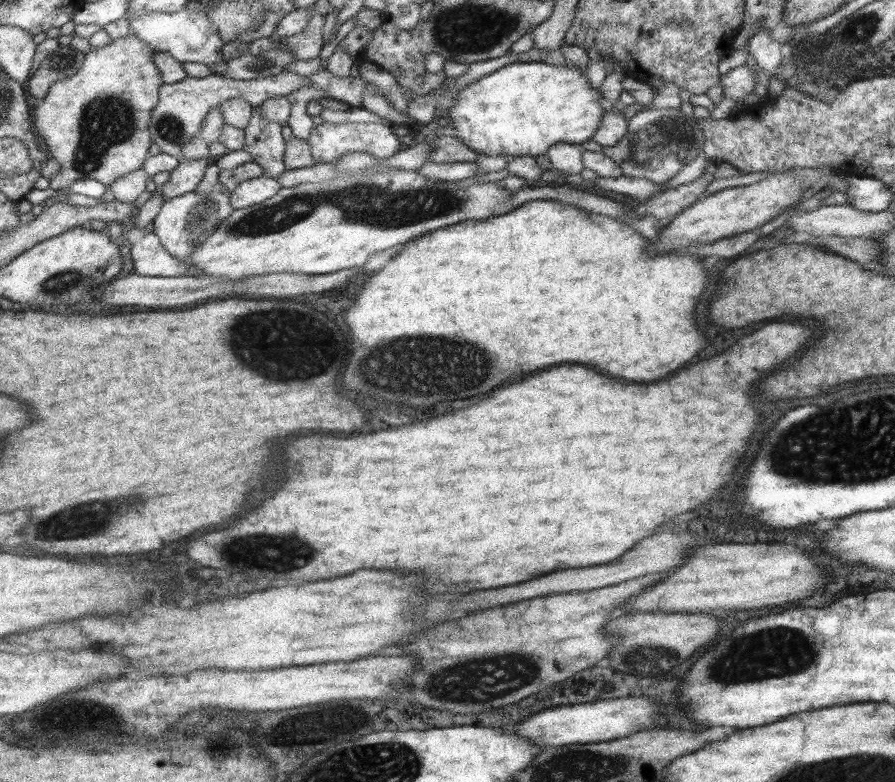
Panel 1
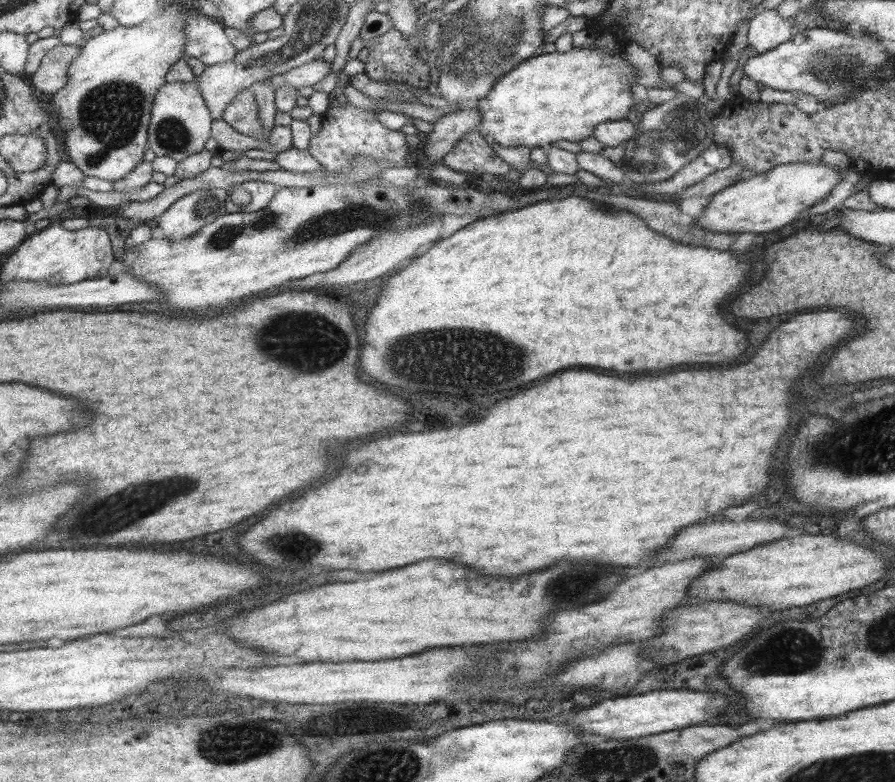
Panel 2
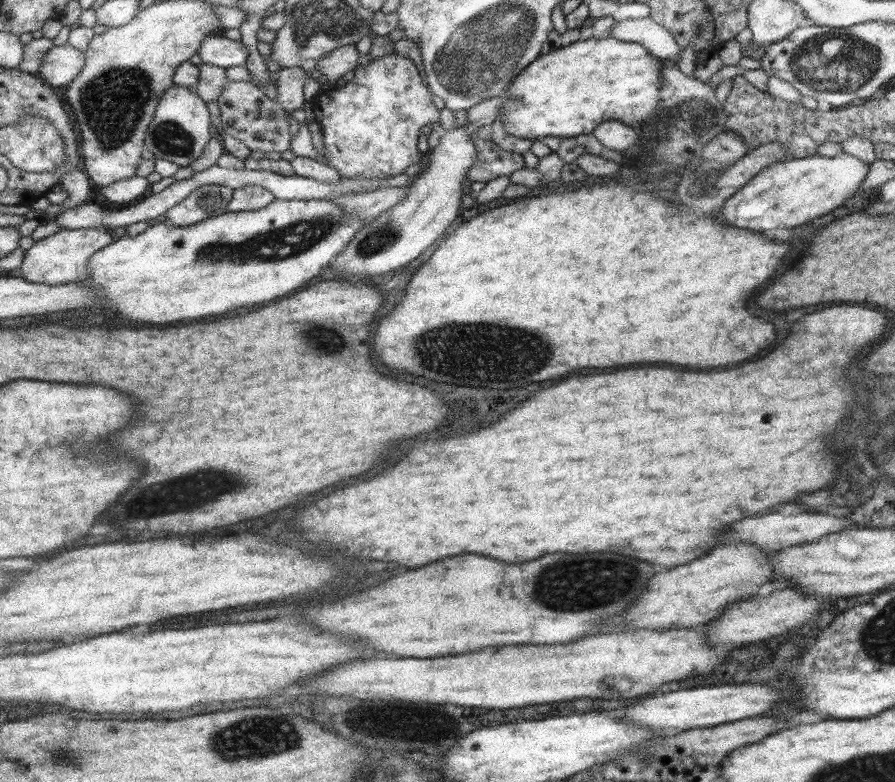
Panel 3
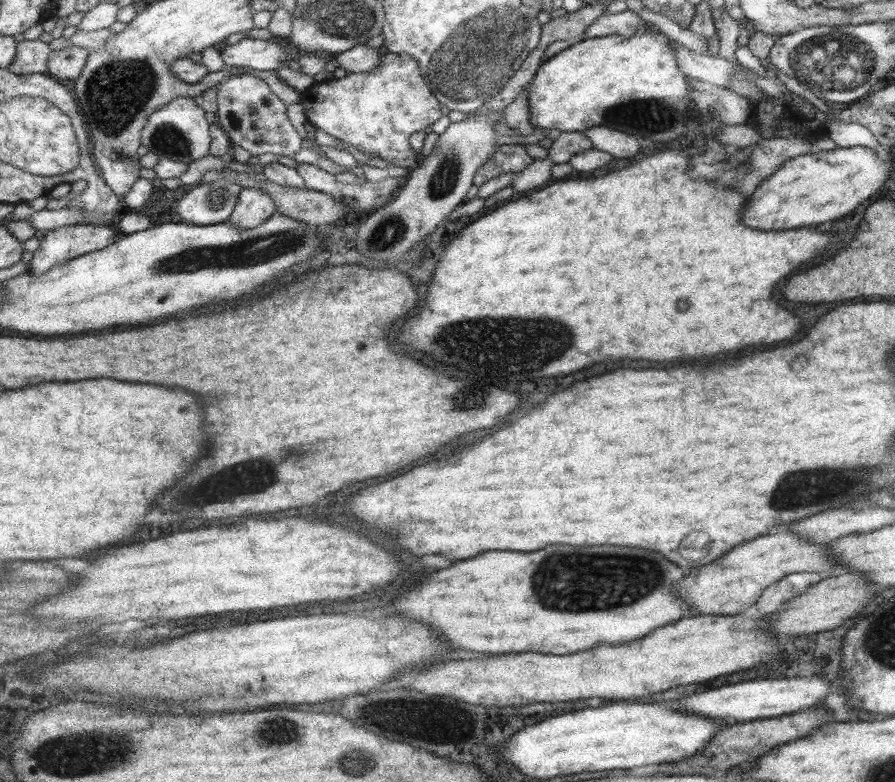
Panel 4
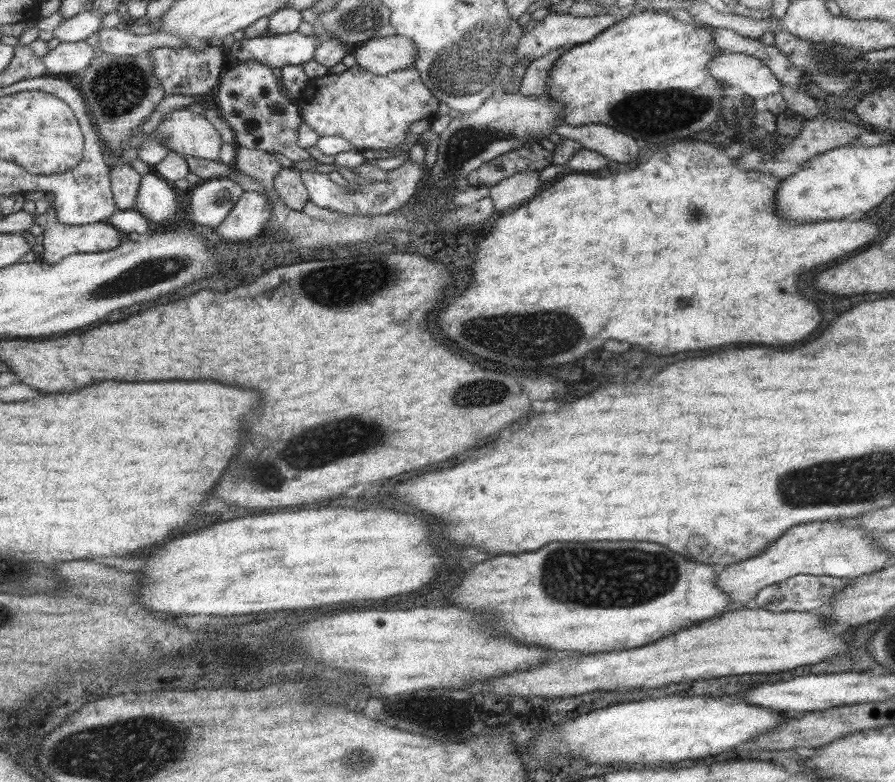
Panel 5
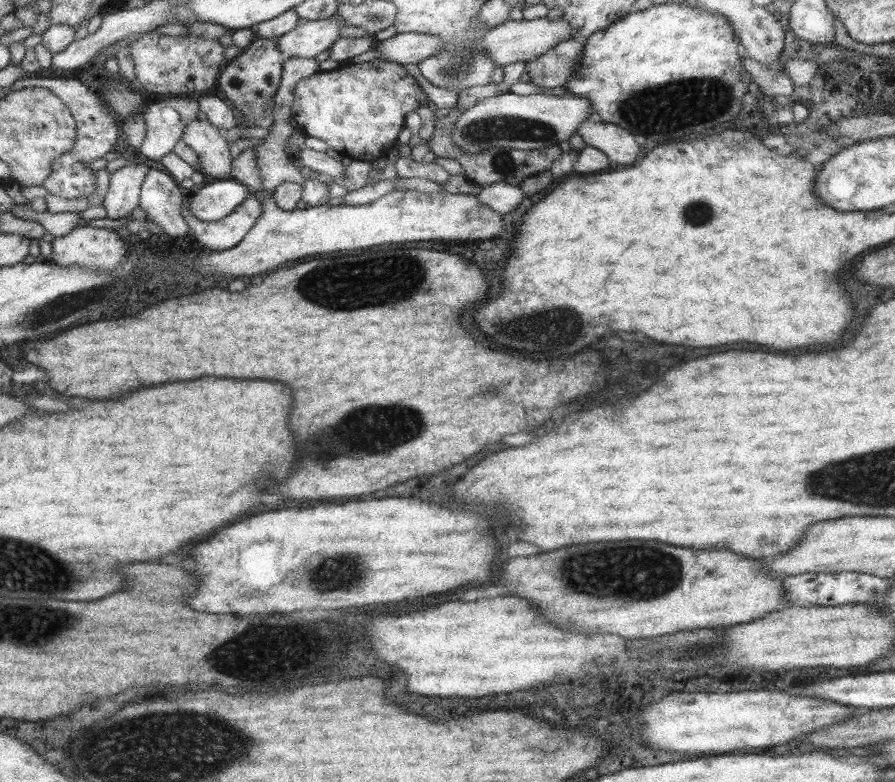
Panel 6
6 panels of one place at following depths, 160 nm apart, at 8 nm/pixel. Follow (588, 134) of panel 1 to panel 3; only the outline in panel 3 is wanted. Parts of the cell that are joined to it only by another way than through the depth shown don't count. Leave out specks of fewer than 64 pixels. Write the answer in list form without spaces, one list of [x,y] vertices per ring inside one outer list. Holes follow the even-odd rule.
[[[607,38],[579,39],[561,49],[555,49],[533,60],[515,79],[505,88],[506,97],[498,104],[498,118],[503,130],[515,138],[532,141],[544,136],[571,137],[590,133],[598,124],[609,120],[616,120],[629,127],[643,124],[649,130],[653,128],[657,116],[653,114],[659,100],[661,88],[660,66],[657,60],[635,42]]]

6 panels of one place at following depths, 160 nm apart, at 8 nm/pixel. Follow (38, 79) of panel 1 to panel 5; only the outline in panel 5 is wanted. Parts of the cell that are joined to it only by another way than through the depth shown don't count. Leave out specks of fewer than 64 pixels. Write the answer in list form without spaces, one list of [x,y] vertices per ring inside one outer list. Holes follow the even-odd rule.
[[[61,42],[42,59],[49,74],[75,74],[86,70],[93,60],[91,48],[83,42]]]

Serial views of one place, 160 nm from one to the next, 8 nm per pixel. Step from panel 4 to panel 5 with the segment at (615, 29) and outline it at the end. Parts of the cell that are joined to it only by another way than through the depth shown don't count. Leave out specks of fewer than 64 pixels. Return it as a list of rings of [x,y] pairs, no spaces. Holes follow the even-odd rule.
[[[549,12],[548,15],[541,20],[537,20],[538,23],[529,31],[524,31],[524,35],[518,40],[516,44],[517,63],[523,62],[523,60],[535,60],[541,56],[545,56],[547,51],[553,50],[560,46],[574,46],[583,44],[593,40],[597,34],[603,29],[607,28],[611,24],[620,22],[621,17],[615,17],[612,15],[601,14],[590,17],[574,17],[569,14],[559,14],[555,12]]]

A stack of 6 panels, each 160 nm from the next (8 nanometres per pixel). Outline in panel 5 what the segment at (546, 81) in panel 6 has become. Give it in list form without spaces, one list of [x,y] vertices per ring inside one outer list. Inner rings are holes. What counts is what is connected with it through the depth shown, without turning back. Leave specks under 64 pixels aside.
[[[560,46],[547,51],[545,56],[535,58],[524,70],[517,92],[521,96],[542,96],[546,92],[546,76],[553,62],[562,56],[569,46]]]

